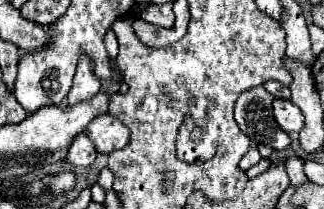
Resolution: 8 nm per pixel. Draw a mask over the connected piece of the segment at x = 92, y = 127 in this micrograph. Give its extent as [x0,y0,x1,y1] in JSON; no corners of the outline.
[87,113,131,155]

